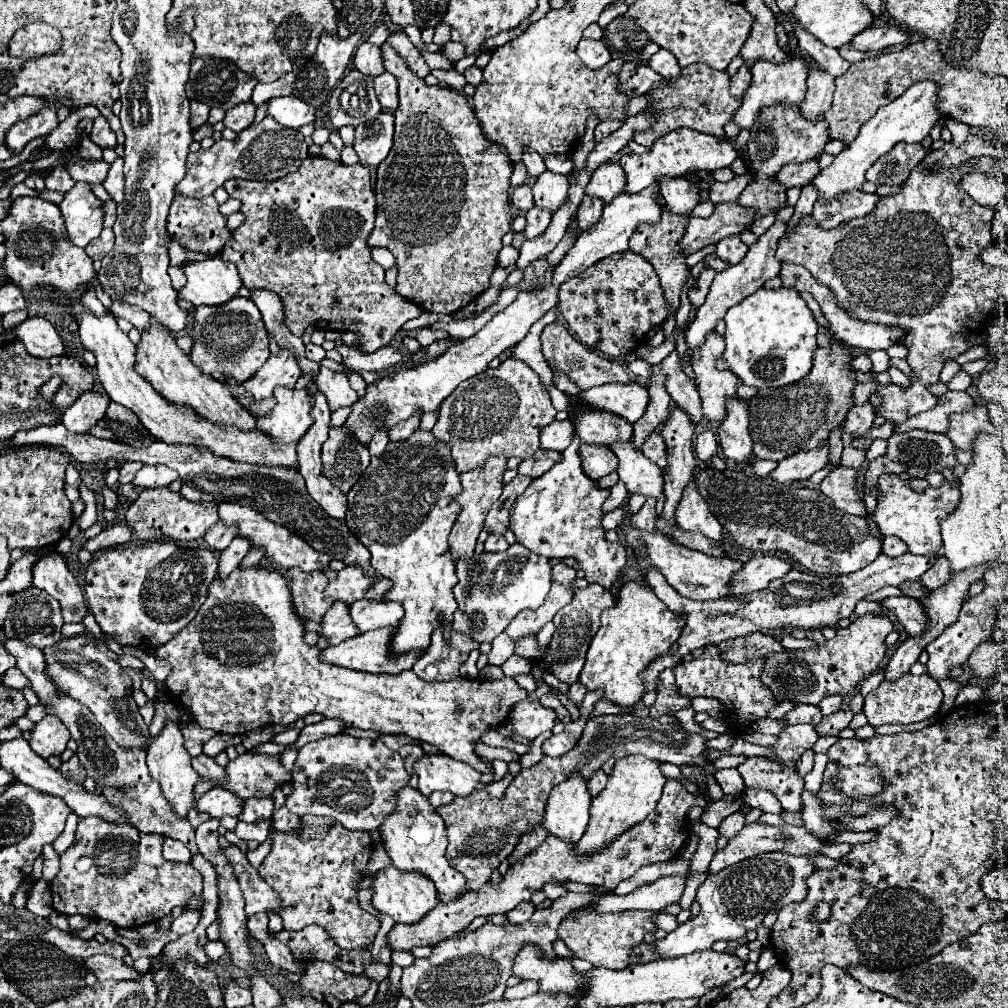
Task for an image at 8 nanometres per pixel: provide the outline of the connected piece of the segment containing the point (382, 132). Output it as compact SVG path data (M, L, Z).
M381 113L377 119L357 125L353 149L363 165L377 167L389 153L393 141L393 115Z

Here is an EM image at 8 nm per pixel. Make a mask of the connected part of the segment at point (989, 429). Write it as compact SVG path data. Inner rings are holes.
M977 405L973 411L951 415L951 427L947 431L947 437L957 449L973 451L973 441L979 433L991 433L997 437L1001 435L1001 429L993 425L987 407Z

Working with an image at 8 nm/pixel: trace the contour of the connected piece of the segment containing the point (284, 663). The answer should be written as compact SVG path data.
M235 569L225 581L213 581L205 603L189 627L181 629L171 641L159 645L153 653L171 665L171 675L165 679L171 701L179 701L193 719L215 733L245 735L265 725L281 723L289 725L307 713L321 713L329 719L341 719L347 727L371 729L375 733L407 735L423 743L435 745L445 755L471 763L477 771L491 771L491 763L481 759L473 751L473 743L481 739L481 733L497 727L507 719L511 707L527 697L513 679L503 677L499 681L489 679L463 679L453 681L423 681L411 669L397 675L373 675L357 673L337 665L327 665L317 659L319 647L309 647L303 639L303 623L297 617L291 601L291 591L283 575L263 569Z

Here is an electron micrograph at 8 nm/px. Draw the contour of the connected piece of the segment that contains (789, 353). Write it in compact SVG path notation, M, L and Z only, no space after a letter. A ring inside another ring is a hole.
M765 289L745 297L725 315L727 349L721 369L731 369L745 385L781 387L801 381L811 371L813 353L817 351L817 321L807 303L795 289Z

